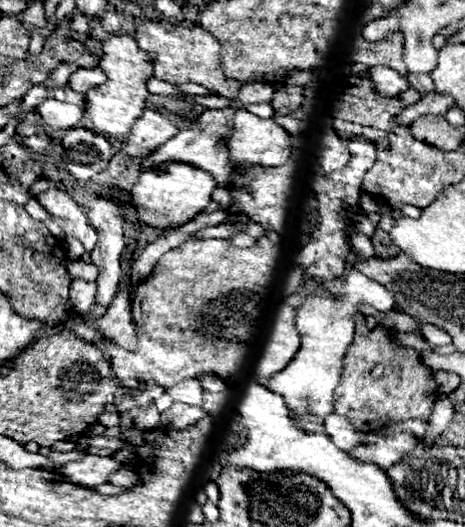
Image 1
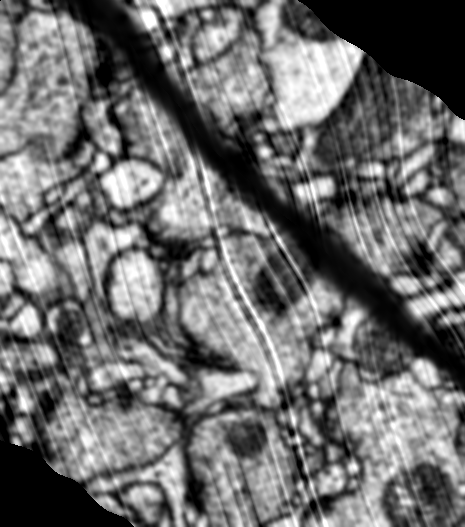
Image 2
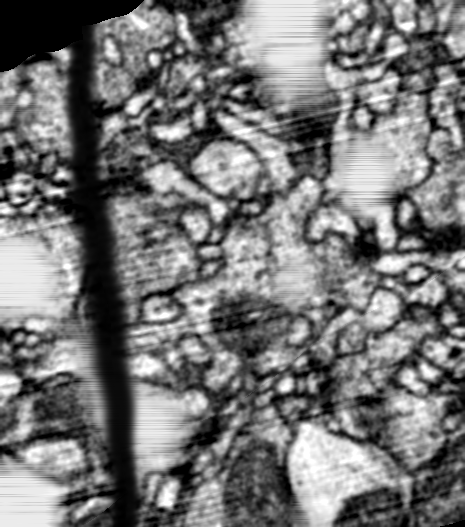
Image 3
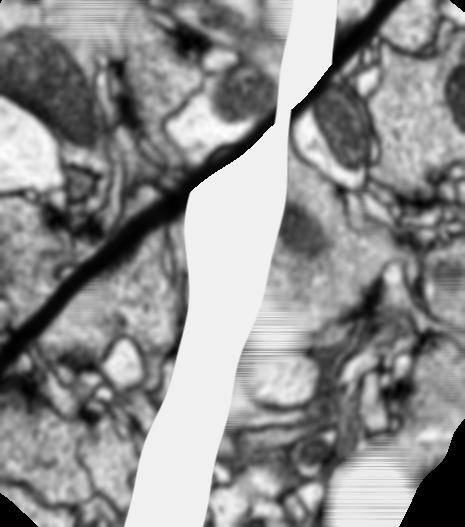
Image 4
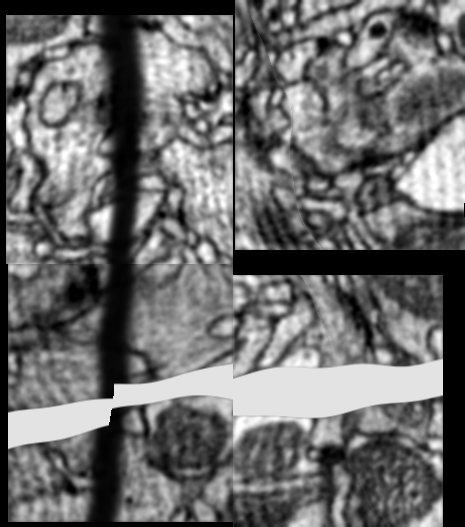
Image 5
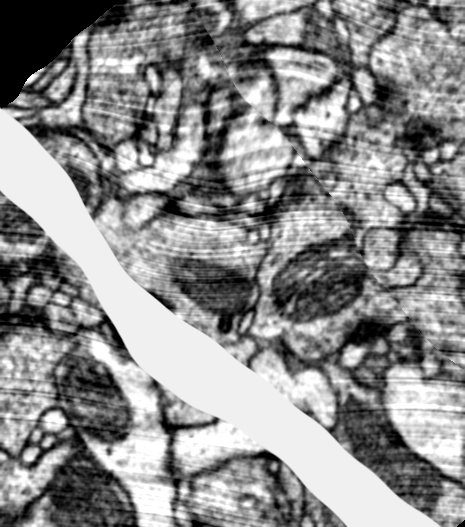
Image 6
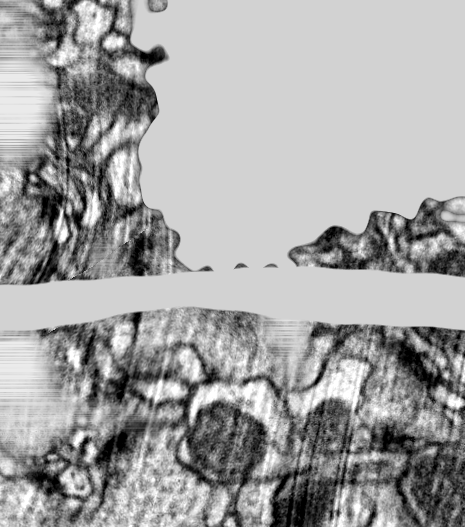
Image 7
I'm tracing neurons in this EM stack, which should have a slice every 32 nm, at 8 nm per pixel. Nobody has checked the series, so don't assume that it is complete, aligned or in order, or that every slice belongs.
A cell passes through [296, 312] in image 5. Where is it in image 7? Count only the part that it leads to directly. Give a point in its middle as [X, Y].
[324, 342]

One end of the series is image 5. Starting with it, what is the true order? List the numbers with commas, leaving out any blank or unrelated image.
5, 3, 7, 4, 2, 1, 6

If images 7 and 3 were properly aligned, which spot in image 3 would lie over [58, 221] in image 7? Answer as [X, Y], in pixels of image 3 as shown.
[139, 97]

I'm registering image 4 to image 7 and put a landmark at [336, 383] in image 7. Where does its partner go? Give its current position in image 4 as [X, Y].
[206, 130]

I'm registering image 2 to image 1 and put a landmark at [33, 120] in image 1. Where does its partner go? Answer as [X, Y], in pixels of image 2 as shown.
[21, 348]

